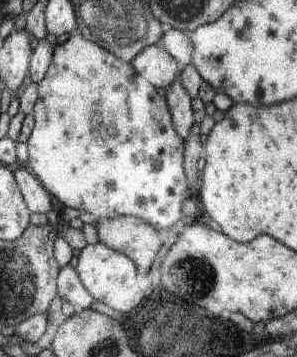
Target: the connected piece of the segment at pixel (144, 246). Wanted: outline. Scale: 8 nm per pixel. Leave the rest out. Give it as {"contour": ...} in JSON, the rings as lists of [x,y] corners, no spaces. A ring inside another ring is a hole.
{"contour":[[[135,216],[100,218],[94,226],[97,229],[98,241],[130,256],[147,279],[149,267],[153,265],[161,247],[157,227]]]}

